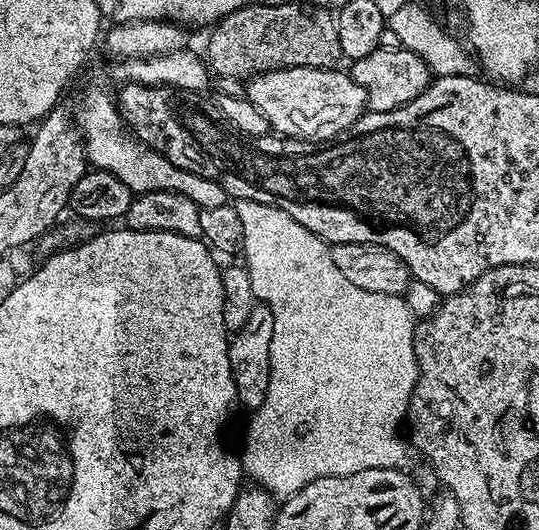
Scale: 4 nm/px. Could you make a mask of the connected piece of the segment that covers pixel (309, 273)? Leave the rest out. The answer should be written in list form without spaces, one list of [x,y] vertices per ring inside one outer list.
[[[250,199],[236,200],[235,206],[240,219],[243,220],[243,266],[251,277],[251,289],[257,300],[271,309],[271,317],[275,317],[275,333],[271,333],[269,388],[265,391],[263,405],[259,405],[250,414],[253,416],[250,417],[249,428],[245,431],[245,448],[239,451],[244,474],[248,478],[250,475],[253,478],[250,480],[264,491],[268,491],[274,500],[284,501],[289,496],[299,493],[303,485],[319,477],[343,477],[347,473],[363,473],[363,469],[400,468],[405,459],[405,443],[407,447],[403,424],[409,414],[411,393],[417,384],[417,358],[413,344],[415,318],[411,309],[400,295],[371,293],[371,289],[359,289],[359,285],[351,285],[351,281],[347,281],[347,277],[339,273],[335,261],[331,261],[330,244],[311,233],[311,229],[303,229],[303,225],[299,225],[295,217],[283,213],[283,209],[275,209],[275,205],[263,205]]]

